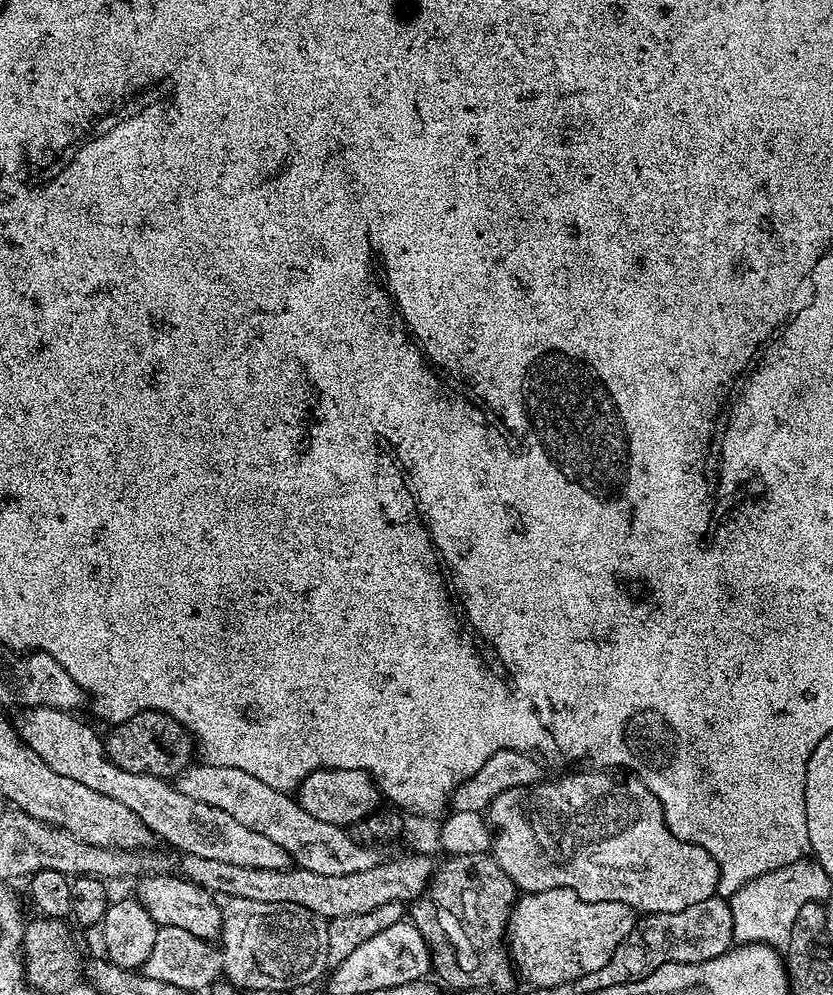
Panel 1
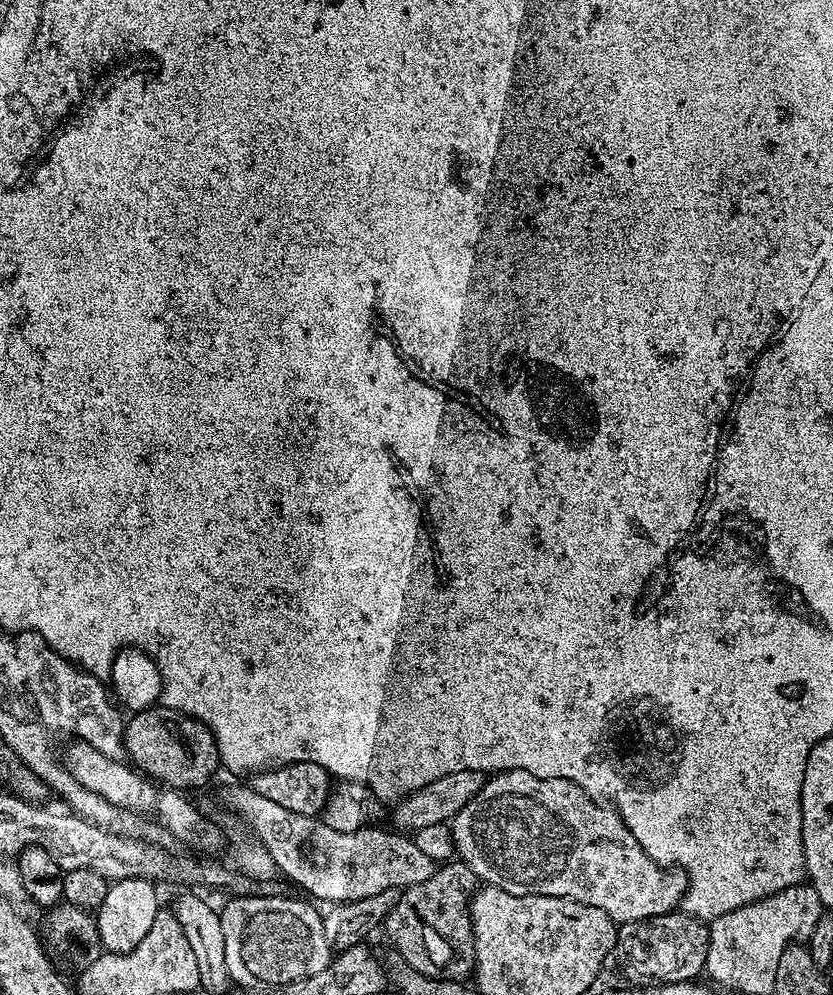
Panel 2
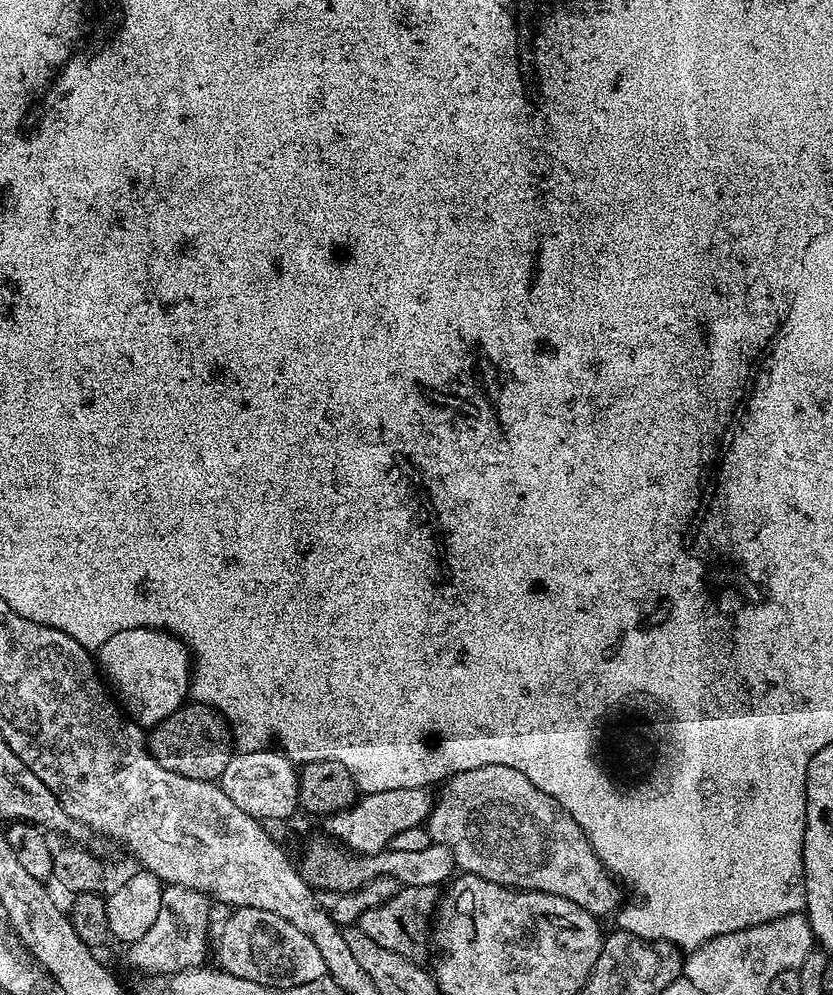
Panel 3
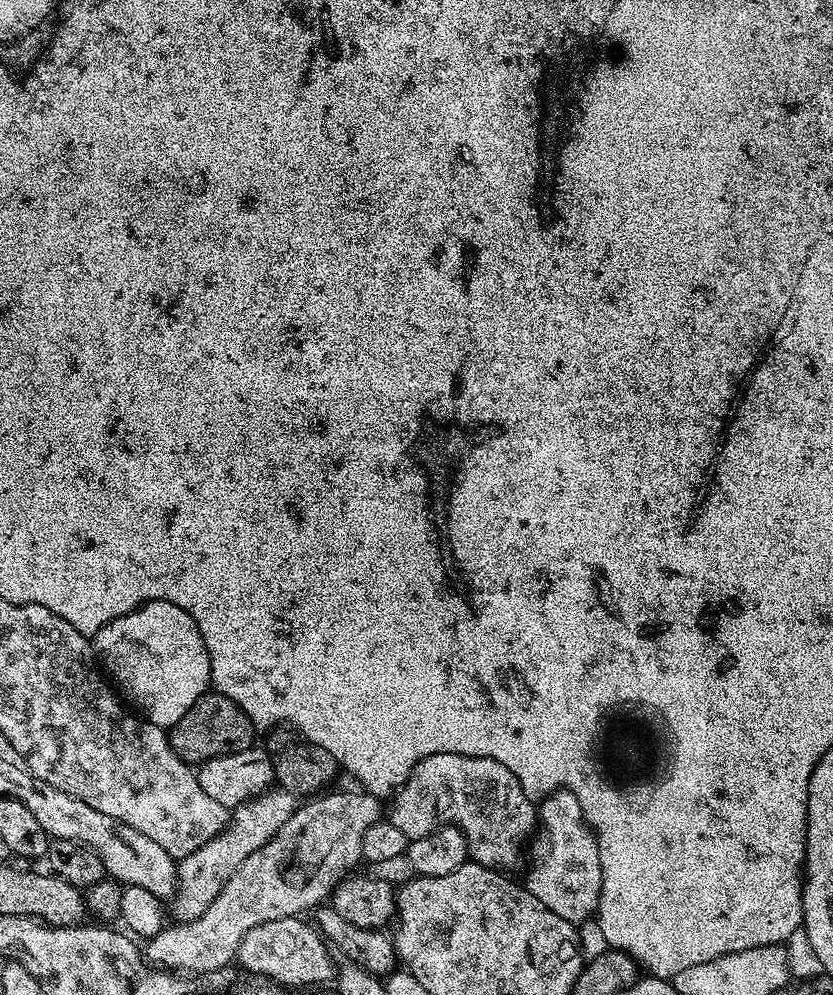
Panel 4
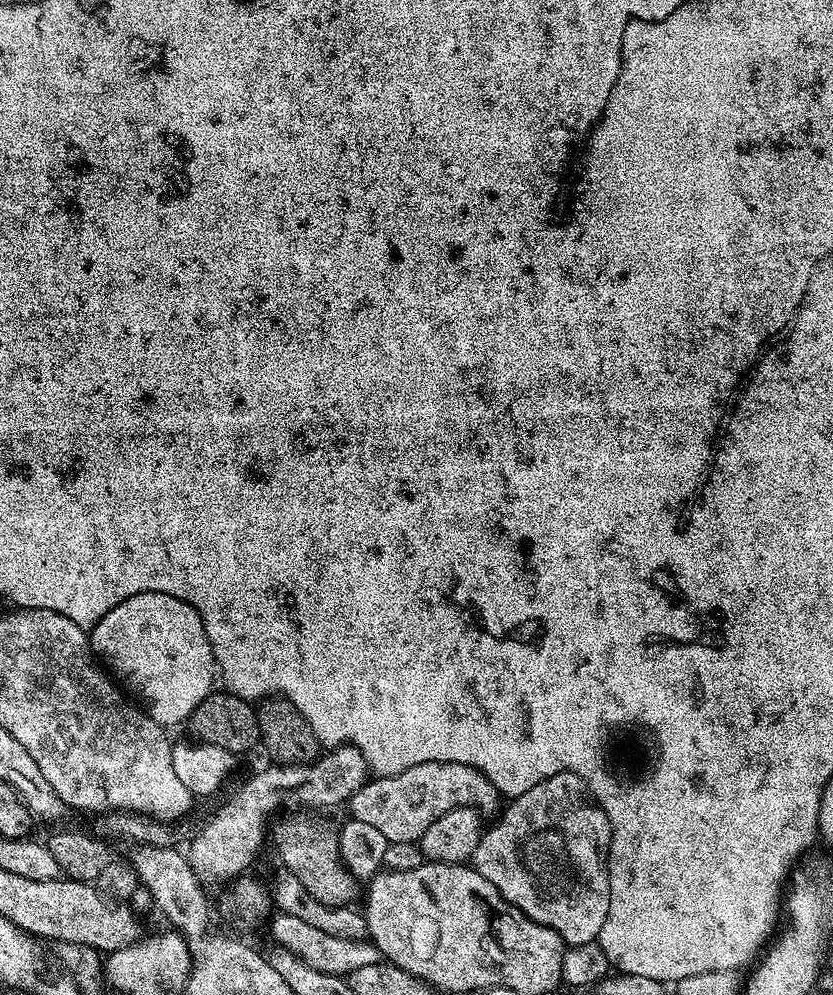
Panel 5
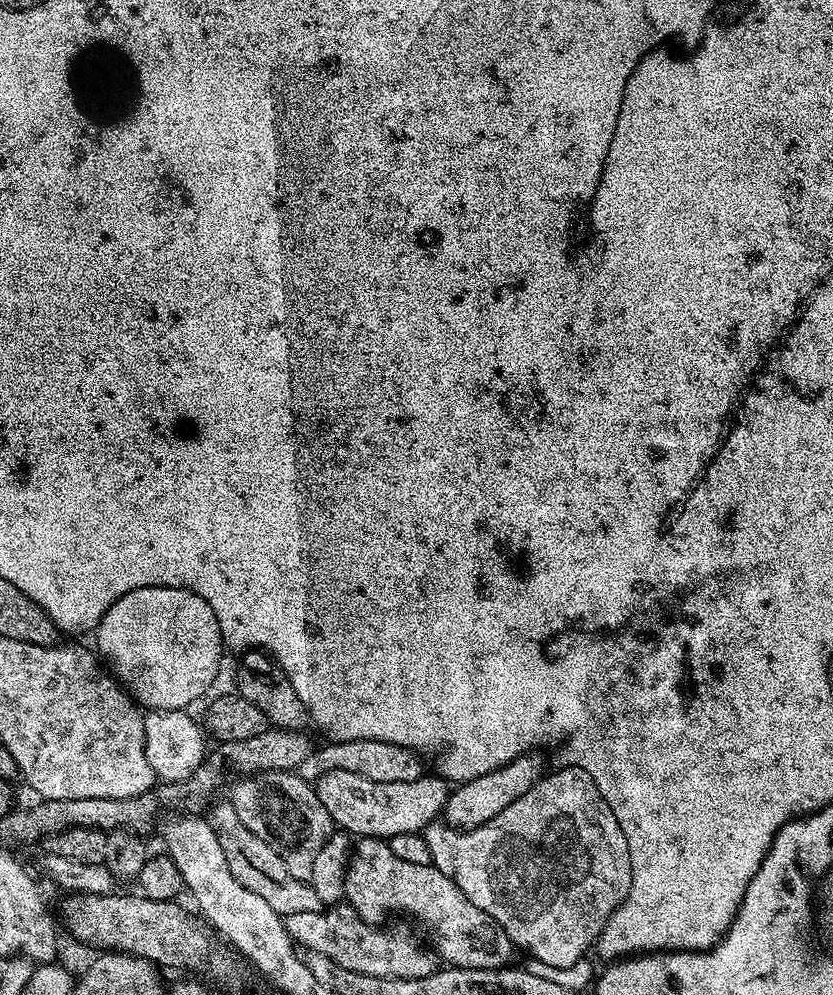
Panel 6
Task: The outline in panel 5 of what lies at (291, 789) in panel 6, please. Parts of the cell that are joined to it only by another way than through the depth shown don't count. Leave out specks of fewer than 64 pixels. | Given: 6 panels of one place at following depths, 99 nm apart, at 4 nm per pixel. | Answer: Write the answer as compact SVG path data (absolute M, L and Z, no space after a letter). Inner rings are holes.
M308 810L285 811L271 825L270 844L276 847L276 852L284 863L281 865L287 872L294 874L294 878L298 878L298 882L302 882L302 886L306 886L306 890L318 898L318 902L343 908L351 905L352 899L359 892L361 895L362 888L356 877L348 873L348 869L340 863L340 834L337 825L332 825L324 816L327 815L313 814Z

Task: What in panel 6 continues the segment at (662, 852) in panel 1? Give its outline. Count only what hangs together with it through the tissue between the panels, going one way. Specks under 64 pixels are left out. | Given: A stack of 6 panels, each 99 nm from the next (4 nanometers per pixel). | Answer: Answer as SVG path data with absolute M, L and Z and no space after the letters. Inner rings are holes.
M344 770L326 773L314 787L333 825L356 838L423 833L443 813L450 791L449 781L436 774L422 775L414 782L370 782Z

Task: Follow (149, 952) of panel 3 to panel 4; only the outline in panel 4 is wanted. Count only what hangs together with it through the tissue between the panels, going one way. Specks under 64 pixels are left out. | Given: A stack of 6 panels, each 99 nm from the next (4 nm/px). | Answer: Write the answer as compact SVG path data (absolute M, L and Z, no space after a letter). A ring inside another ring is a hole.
M273 786L268 791L261 792L259 796L253 796L245 804L231 809L228 827L214 838L210 838L210 842L206 842L198 850L194 850L177 863L176 895L170 900L173 916L171 919L176 922L183 922L185 920L197 920L202 914L206 914L210 902L214 902L214 898L218 898L218 894L222 890L222 886L226 886L230 874L234 874L234 870L238 870L238 866L242 862L246 862L246 858L250 858L250 854L254 854L254 850L266 846L266 842L282 826L282 822L286 822L286 818L290 818L290 814L294 814L296 807L298 807L298 800L295 795L287 792L284 788Z

